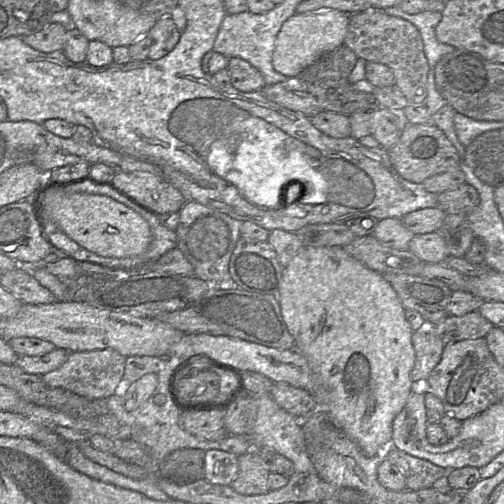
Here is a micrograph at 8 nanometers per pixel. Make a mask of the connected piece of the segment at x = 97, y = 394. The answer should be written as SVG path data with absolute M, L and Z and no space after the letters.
M113 349L71 352L58 369L42 375L51 388L62 388L91 400L106 400L114 395L125 370L126 357Z

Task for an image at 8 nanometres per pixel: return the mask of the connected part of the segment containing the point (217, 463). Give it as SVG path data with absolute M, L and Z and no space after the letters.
M222 450L205 452L204 479L211 484L230 486L238 473L238 457Z

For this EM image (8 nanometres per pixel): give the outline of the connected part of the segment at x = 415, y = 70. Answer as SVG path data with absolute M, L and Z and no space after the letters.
M369 8L350 16L344 39L358 58L388 66L395 77L395 85L407 98L409 105L422 105L427 97L429 65L418 29L409 21L387 15L384 9Z

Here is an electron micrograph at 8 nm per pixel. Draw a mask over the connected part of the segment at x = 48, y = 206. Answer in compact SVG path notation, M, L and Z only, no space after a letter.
M68 186L47 187L38 198L38 206L42 216L52 220L70 239L104 257L133 257L147 250L152 232L142 216L108 196L64 191Z

